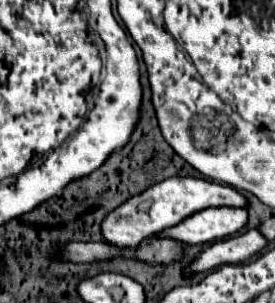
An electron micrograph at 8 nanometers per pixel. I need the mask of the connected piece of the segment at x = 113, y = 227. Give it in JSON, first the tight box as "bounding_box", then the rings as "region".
{"bounding_box":[102,177,248,247],"region":[[[172,177],[158,185],[152,185],[150,189],[146,189],[146,193],[140,193],[138,197],[126,201],[126,205],[114,209],[102,223],[102,235],[112,245],[122,247],[138,245],[142,237],[150,237],[168,227],[174,227],[198,211],[210,207],[246,207],[246,205],[248,205],[246,197],[238,193],[234,187],[196,177]]]}

